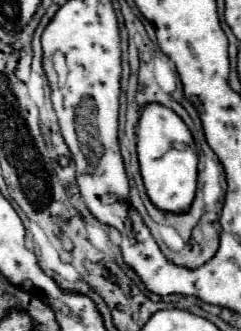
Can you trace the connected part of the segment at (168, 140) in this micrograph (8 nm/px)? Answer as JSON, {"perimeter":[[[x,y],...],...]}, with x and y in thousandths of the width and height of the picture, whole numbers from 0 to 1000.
{"perimeter":[[[602,314],[568,375],[568,471],[618,604],[660,634],[768,647],[817,574],[817,459],[768,369],[668,314]]]}

